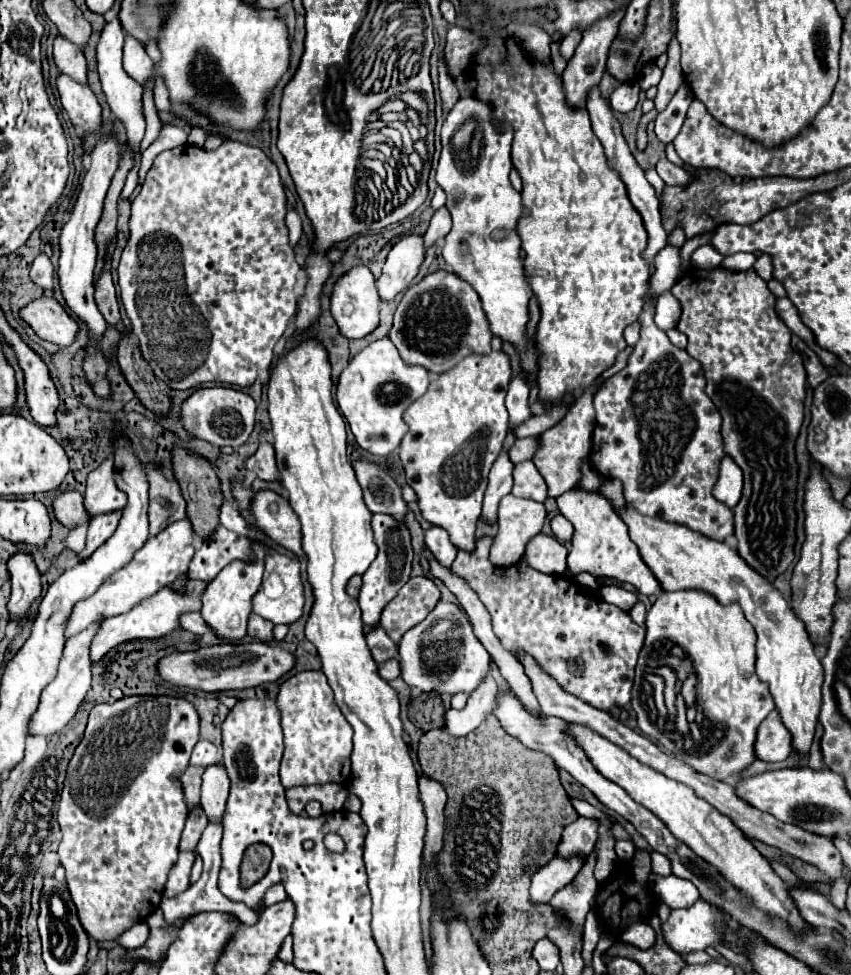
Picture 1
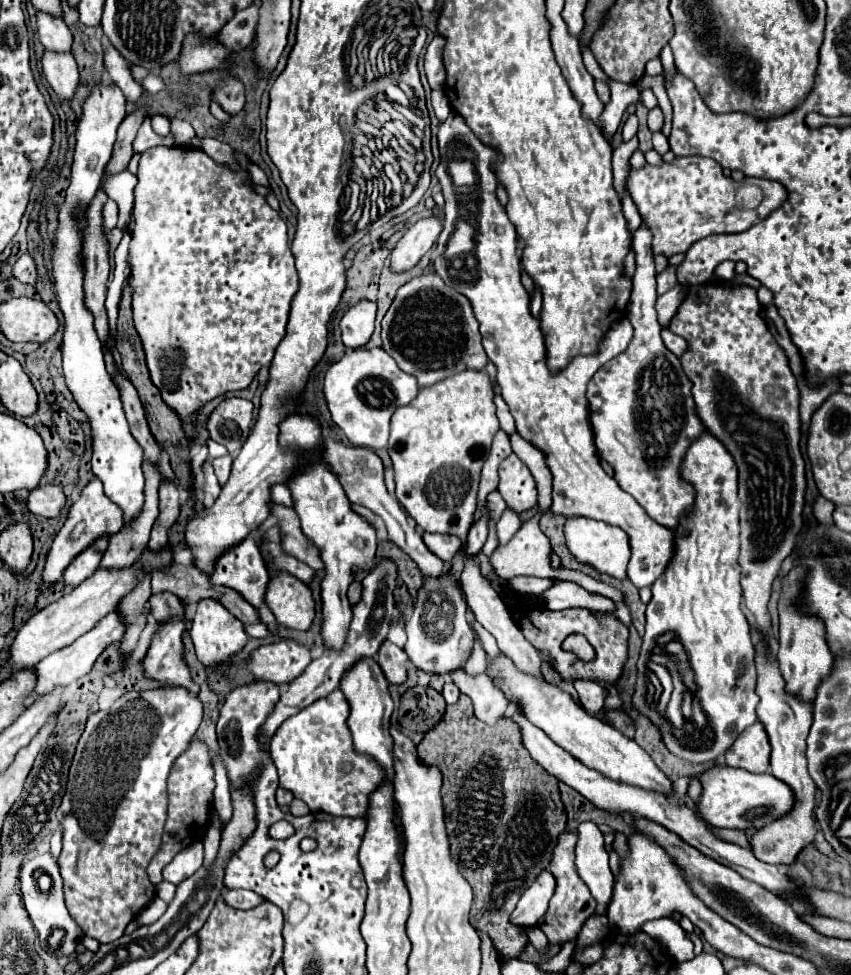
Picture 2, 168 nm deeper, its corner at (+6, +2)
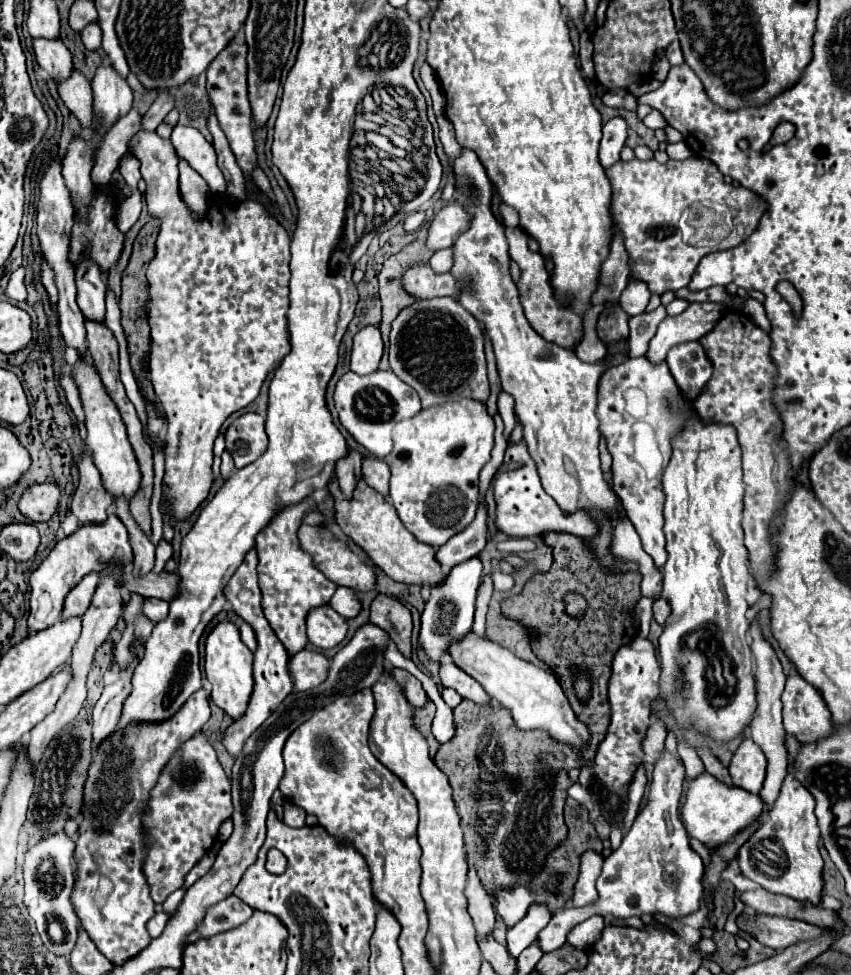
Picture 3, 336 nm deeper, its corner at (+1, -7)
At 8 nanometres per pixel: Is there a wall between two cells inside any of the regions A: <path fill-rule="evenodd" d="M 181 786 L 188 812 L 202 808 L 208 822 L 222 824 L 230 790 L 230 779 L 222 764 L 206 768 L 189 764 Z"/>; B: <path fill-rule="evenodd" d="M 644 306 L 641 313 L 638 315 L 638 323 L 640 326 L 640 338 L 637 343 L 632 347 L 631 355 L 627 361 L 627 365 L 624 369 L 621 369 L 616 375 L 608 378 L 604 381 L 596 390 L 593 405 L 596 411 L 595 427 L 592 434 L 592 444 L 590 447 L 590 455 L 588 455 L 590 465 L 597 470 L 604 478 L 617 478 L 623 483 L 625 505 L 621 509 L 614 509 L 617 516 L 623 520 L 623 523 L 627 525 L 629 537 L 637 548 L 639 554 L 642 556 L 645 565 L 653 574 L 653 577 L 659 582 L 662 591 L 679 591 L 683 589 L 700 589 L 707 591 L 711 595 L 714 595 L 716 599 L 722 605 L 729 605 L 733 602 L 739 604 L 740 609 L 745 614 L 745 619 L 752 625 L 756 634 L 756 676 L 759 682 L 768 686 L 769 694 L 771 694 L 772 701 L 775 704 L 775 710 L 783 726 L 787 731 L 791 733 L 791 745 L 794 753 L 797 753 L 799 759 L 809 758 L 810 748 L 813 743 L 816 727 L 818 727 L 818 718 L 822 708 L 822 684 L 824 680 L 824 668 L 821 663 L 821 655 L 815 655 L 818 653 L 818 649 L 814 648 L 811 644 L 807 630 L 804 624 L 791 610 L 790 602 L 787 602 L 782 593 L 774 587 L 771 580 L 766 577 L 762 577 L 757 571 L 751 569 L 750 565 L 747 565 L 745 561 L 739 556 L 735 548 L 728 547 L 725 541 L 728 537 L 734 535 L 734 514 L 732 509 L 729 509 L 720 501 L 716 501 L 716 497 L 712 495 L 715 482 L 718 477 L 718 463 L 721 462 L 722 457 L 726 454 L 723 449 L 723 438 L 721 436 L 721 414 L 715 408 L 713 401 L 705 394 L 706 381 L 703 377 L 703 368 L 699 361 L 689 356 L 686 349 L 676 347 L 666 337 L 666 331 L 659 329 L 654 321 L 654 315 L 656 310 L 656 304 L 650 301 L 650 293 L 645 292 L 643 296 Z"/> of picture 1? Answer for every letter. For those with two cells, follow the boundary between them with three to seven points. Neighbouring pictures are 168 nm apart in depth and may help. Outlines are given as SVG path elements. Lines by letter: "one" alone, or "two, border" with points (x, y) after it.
A: two, border (206, 768), (201, 776), (201, 786), (199, 789), (200, 807)
B: two, border (625, 502), (641, 514), (683, 524), (724, 542)

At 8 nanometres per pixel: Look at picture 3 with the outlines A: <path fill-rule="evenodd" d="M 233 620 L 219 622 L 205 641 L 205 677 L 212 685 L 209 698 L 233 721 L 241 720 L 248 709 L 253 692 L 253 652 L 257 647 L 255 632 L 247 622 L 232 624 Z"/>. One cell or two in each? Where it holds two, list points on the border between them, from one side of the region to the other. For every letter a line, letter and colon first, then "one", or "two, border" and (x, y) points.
A: two, border (238, 624), (239, 638), (252, 652)

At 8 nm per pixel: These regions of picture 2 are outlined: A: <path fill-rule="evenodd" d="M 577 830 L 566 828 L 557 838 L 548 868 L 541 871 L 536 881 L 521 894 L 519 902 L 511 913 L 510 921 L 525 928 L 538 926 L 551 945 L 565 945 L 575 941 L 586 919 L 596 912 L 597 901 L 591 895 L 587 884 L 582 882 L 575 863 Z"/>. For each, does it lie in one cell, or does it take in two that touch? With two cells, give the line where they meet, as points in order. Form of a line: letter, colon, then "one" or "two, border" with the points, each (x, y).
A: two, border (547, 868), (554, 876), (555, 888), (546, 911), (536, 923), (537, 925)

